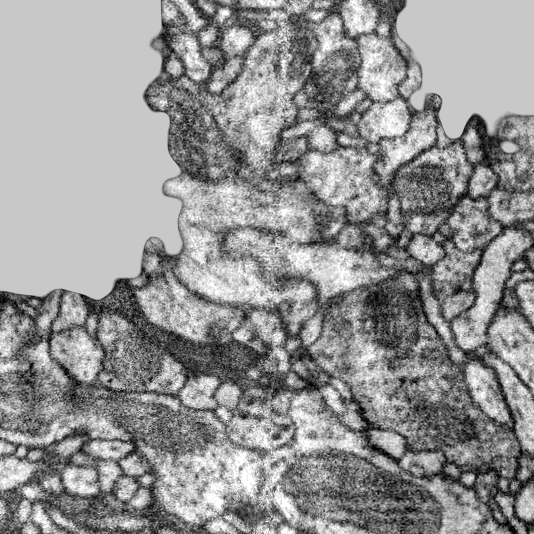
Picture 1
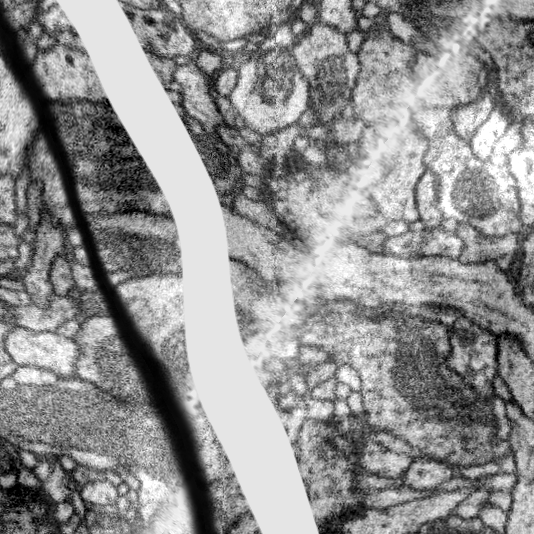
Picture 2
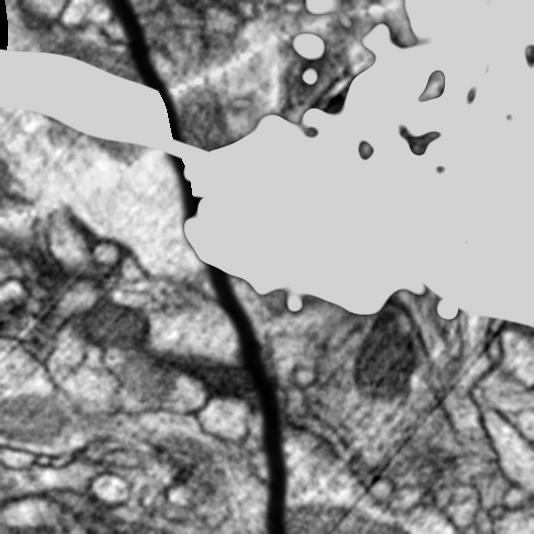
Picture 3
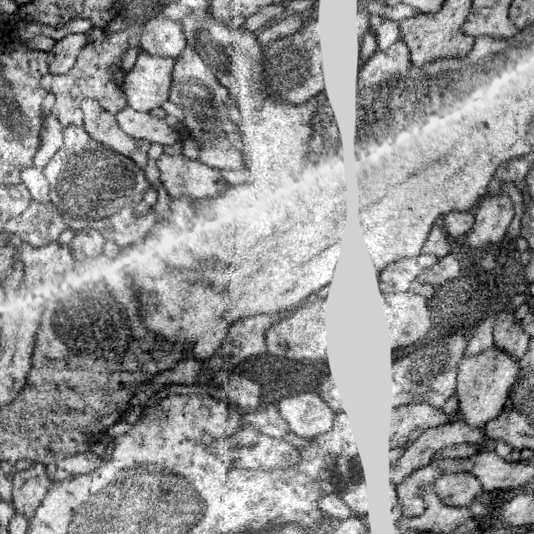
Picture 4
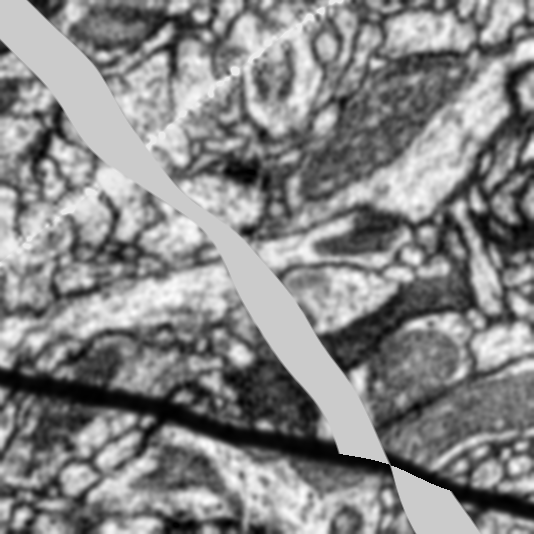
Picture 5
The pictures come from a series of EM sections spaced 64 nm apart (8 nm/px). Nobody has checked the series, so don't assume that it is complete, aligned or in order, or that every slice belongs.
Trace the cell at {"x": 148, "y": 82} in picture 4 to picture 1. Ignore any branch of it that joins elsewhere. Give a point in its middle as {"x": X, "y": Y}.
{"x": 383, "y": 69}

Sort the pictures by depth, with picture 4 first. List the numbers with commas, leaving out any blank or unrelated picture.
4, 3, 1, 5, 2

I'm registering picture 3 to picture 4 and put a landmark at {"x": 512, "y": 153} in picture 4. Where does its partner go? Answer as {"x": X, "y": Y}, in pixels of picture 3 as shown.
{"x": 22, "y": 195}

